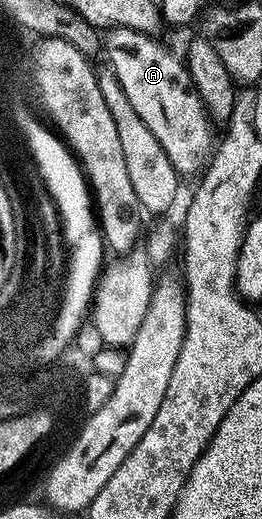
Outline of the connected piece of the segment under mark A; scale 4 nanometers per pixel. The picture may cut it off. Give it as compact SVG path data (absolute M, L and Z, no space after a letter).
M110 29L103 37L103 53L109 56L107 65L114 69L115 78L135 107L135 112L139 114L139 119L147 123L147 128L151 130L151 135L159 139L159 147L167 151L167 159L175 167L178 175L185 173L200 174L204 170L211 154L215 149L215 137L213 141L214 122L205 111L205 104L202 103L199 94L193 88L193 81L189 77L186 69L186 62L176 57L165 45L157 42L156 36L140 33L134 29Z

